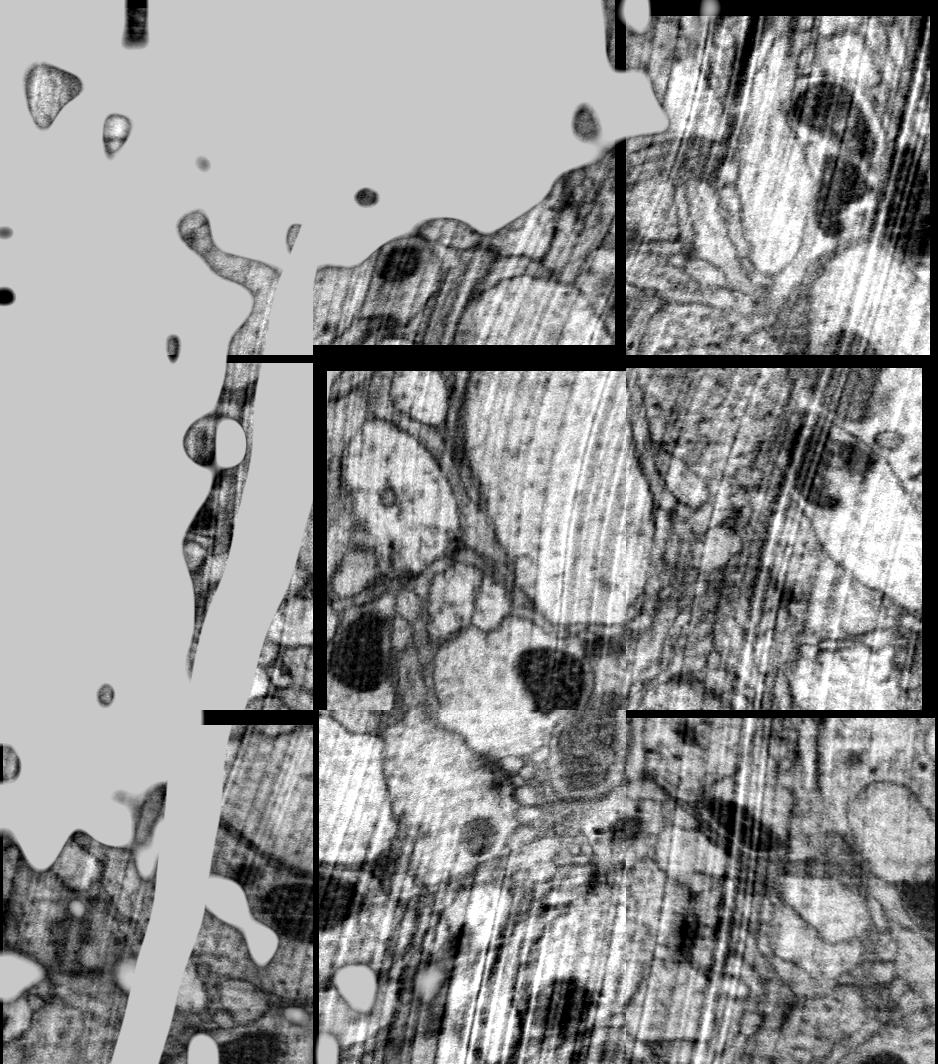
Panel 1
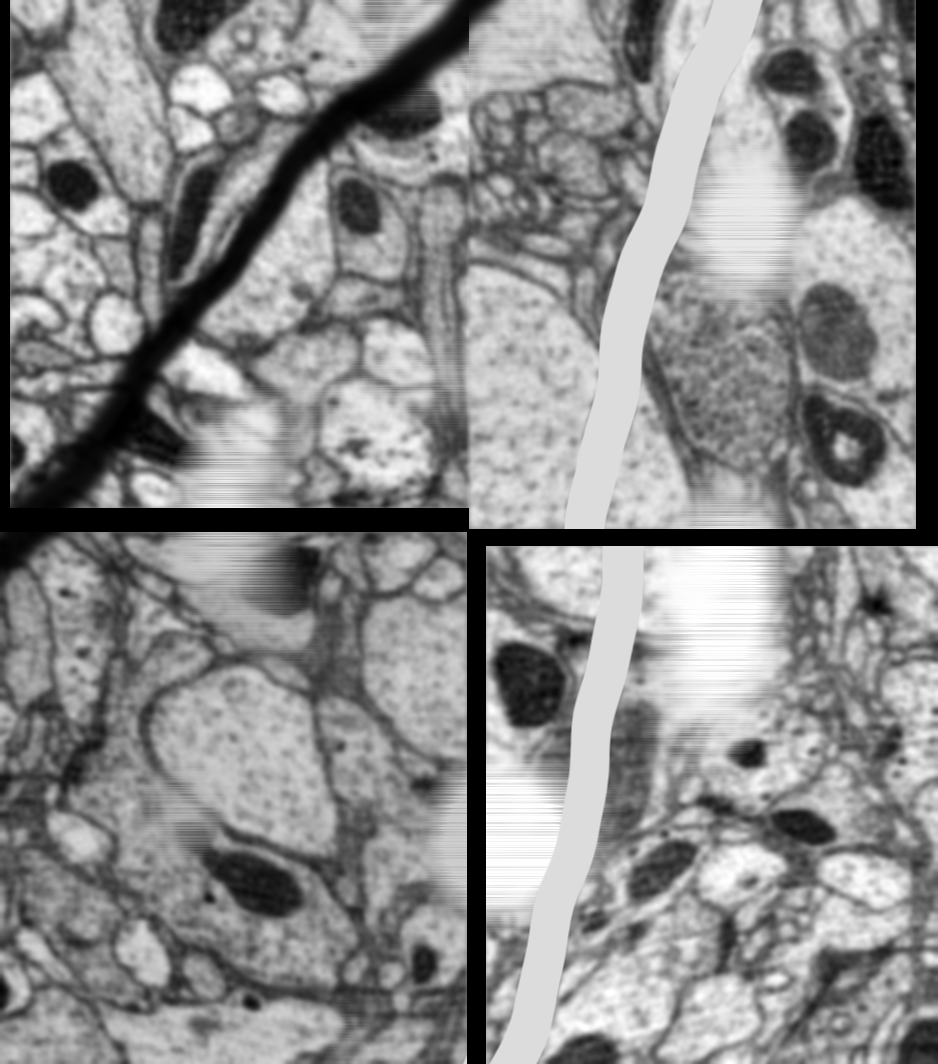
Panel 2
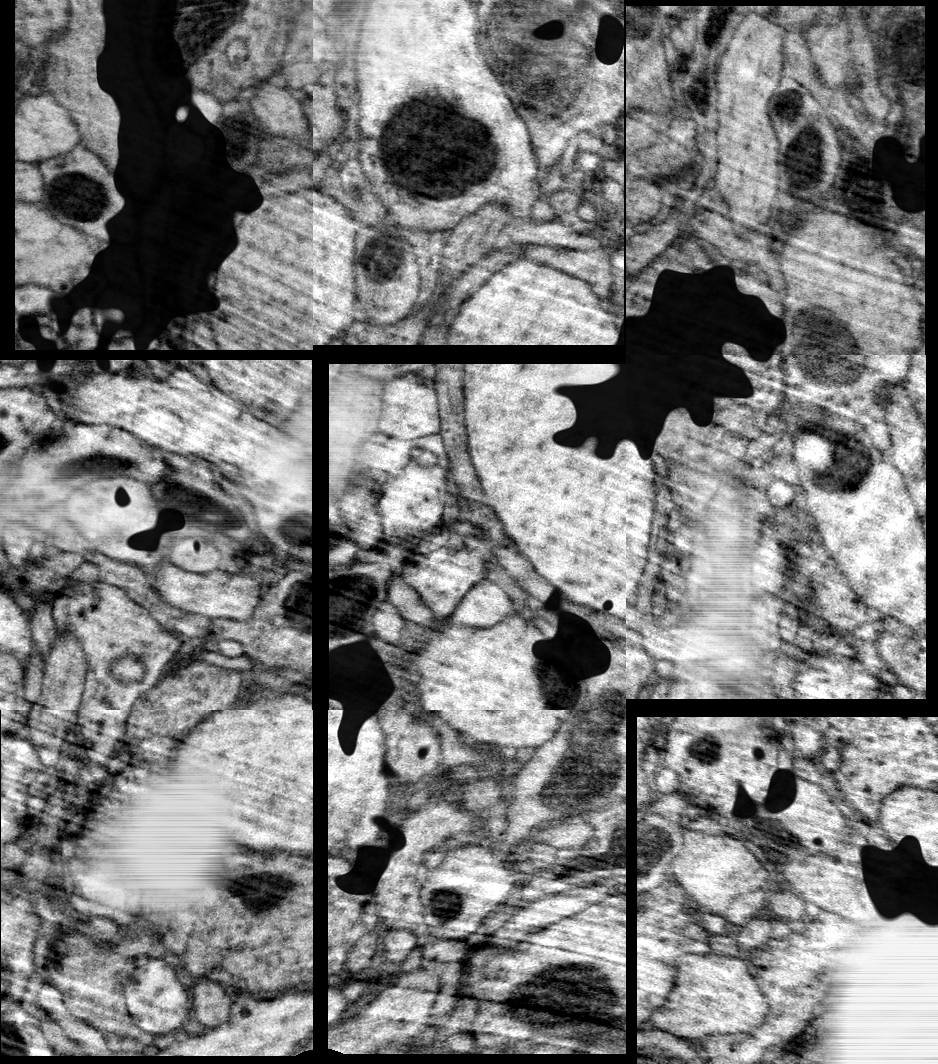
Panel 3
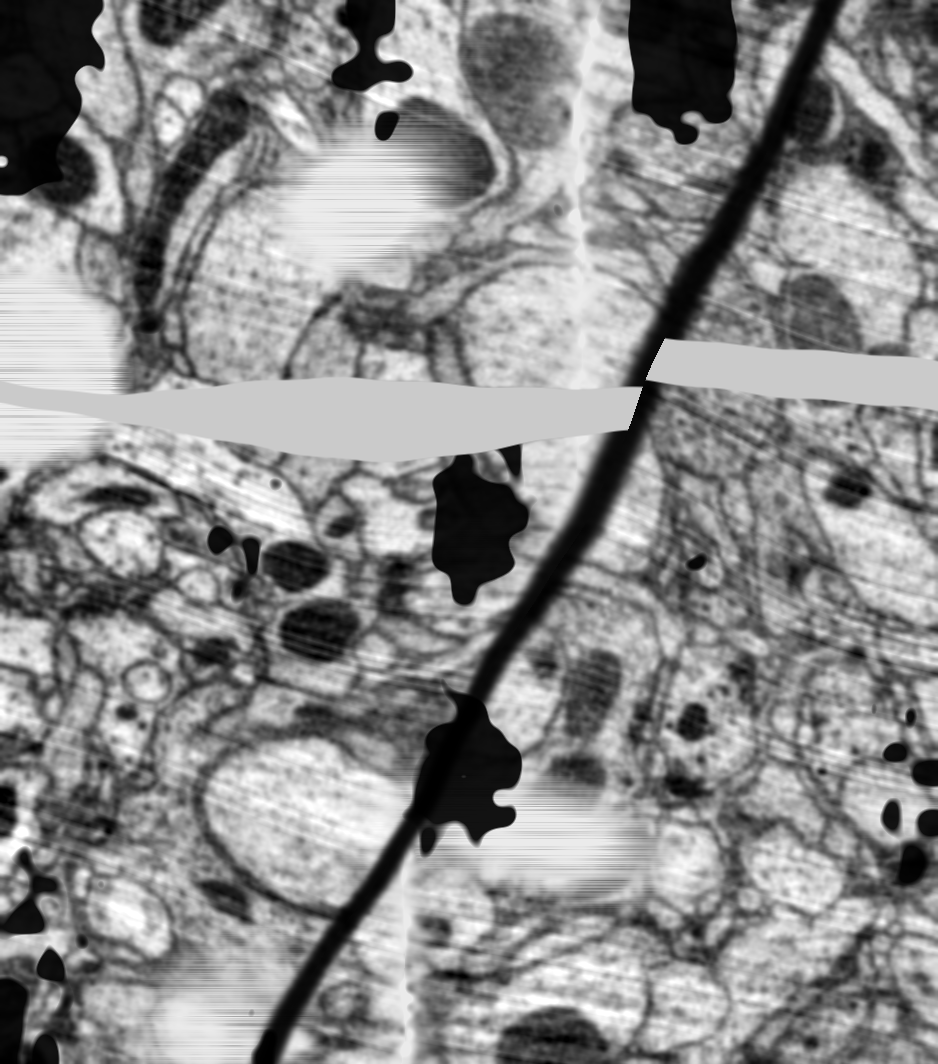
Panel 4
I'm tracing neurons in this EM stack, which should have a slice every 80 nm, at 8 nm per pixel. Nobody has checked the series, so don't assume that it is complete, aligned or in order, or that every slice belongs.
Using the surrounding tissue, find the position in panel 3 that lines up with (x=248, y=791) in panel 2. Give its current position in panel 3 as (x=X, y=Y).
(x=269, y=801)

